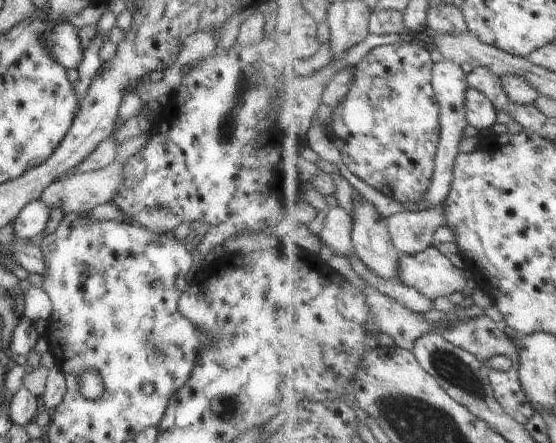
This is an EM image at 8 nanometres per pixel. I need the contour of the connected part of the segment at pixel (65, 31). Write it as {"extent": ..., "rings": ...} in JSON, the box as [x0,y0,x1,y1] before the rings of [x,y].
{"extent":[42,24,83,69],"rings":[[[57,24],[42,34],[42,46],[66,69],[77,69],[83,48],[77,36],[77,28],[71,24]]]}

